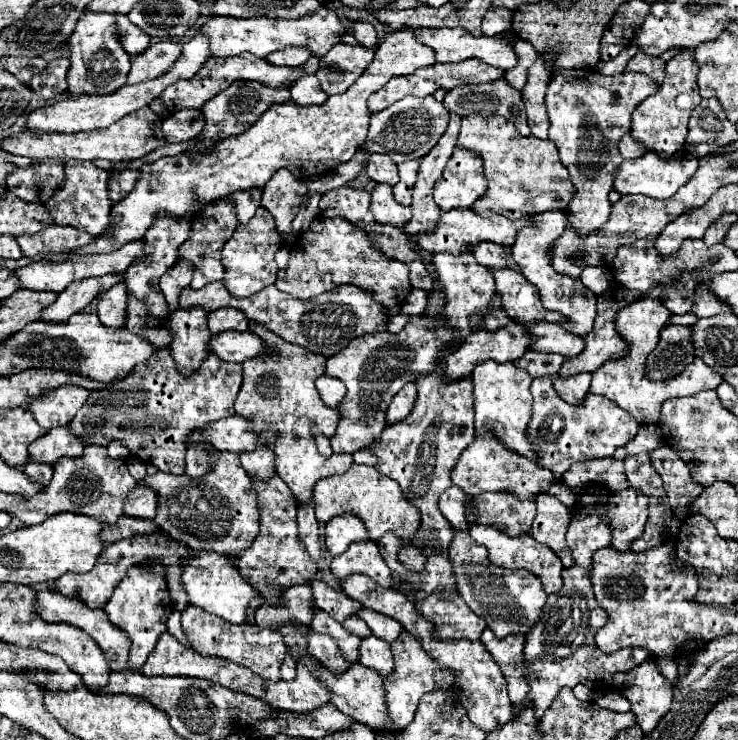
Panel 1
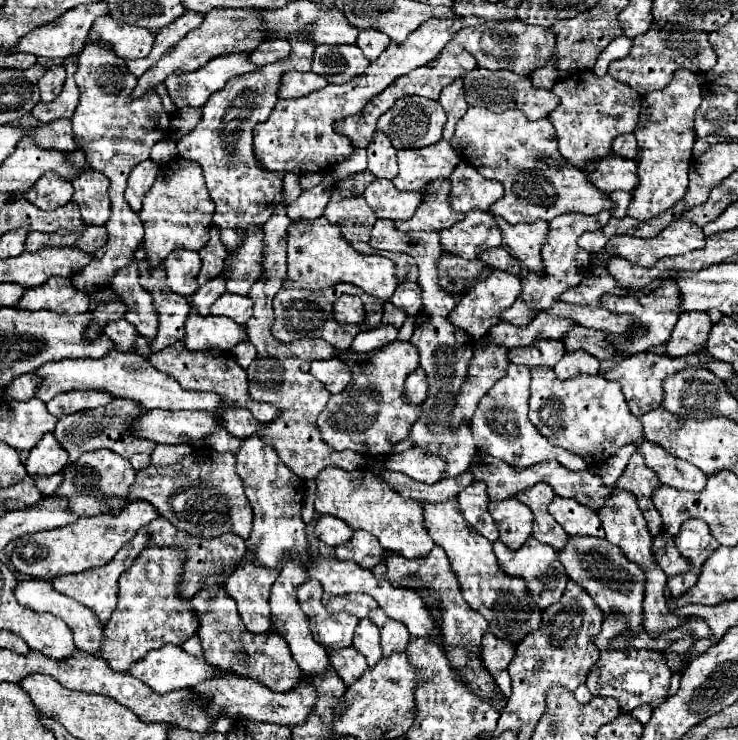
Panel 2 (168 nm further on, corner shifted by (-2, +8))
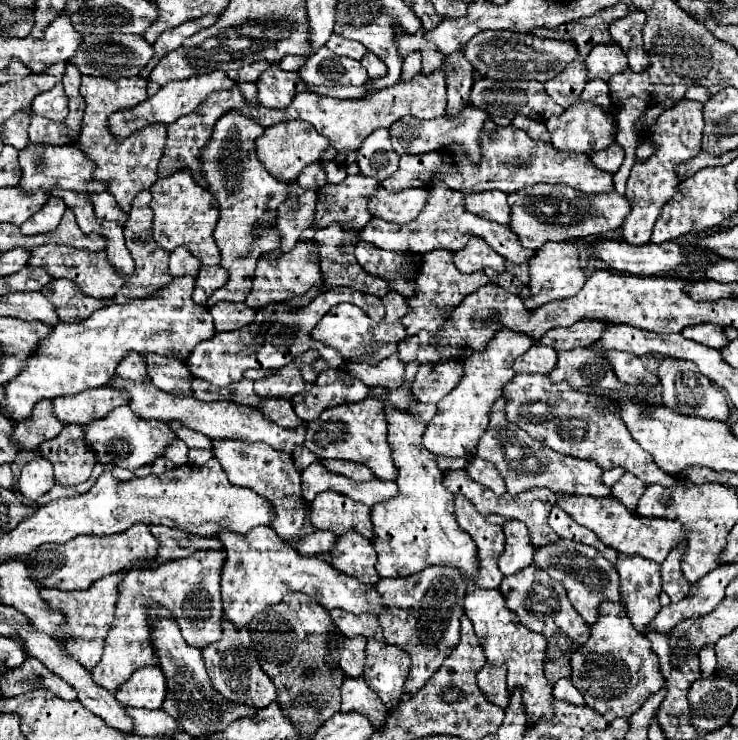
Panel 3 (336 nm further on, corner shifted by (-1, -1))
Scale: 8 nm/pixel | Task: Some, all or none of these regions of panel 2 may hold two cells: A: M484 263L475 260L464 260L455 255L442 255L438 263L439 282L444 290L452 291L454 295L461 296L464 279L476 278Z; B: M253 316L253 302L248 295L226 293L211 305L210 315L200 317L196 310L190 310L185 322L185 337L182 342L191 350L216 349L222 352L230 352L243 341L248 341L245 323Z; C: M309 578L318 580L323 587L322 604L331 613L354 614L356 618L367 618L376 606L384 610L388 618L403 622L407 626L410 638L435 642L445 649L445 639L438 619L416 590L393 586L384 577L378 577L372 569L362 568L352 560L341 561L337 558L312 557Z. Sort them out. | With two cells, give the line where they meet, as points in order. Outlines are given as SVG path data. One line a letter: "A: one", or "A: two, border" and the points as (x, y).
A: one
B: two, border (210, 315), (227, 315), (244, 325)
C: two, border (324, 592), (327, 591), (334, 594), (366, 593), (377, 605)

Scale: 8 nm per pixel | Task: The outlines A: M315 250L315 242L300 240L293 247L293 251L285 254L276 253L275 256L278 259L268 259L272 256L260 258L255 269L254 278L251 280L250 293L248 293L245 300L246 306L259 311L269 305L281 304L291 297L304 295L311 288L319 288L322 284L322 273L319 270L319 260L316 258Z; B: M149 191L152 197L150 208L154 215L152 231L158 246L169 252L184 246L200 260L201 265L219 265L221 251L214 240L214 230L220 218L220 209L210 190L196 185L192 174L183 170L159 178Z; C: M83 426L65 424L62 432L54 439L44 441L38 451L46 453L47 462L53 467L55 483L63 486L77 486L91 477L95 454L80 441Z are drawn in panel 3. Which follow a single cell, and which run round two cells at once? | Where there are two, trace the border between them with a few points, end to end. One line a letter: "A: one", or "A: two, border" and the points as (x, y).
A: one
B: one
C: one

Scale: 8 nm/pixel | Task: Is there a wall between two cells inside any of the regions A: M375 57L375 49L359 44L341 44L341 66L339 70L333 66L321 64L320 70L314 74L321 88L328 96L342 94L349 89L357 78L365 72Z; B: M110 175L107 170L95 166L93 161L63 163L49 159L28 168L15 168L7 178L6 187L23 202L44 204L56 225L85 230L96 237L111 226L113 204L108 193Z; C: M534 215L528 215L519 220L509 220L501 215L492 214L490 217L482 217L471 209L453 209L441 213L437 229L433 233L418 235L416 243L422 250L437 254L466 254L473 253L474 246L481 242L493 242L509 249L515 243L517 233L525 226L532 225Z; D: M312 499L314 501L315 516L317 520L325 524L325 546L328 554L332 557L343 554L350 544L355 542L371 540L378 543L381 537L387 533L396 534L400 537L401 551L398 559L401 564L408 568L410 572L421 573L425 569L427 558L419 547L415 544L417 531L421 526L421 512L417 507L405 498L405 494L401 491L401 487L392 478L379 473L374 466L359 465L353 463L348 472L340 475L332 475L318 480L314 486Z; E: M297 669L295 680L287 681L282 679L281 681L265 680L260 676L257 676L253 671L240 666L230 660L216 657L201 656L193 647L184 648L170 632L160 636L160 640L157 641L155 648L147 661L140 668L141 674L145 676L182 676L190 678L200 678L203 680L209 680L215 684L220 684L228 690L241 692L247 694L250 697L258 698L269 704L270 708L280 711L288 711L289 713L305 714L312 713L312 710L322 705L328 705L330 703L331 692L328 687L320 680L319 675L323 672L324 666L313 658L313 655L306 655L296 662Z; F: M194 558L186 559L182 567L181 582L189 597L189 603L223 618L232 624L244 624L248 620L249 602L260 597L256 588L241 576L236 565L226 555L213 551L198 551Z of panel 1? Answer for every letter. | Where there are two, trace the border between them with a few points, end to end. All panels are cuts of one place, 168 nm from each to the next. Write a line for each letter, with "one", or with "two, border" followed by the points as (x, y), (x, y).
A: one
B: two, border (64, 163), (65, 178), (62, 186), (45, 204)
C: one
D: two, border (324, 523), (336, 515), (345, 513), (355, 515), (364, 525), (368, 538)
E: one
F: one

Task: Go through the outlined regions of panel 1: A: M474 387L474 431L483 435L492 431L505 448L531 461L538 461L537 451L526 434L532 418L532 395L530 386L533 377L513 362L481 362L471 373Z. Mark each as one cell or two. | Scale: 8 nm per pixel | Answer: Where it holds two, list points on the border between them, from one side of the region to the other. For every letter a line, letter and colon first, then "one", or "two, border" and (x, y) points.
A: one

